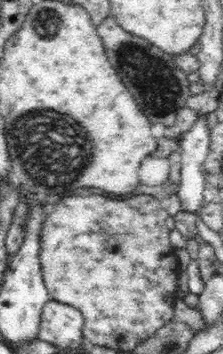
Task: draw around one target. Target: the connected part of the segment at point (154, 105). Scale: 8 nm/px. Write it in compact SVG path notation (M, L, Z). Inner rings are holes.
M107 16L97 25L96 33L103 41L113 68L125 72L119 76L123 84L129 88L129 92L135 96L135 100L139 102L139 108L145 112L145 116L148 116L152 123L161 122L166 127L173 126L177 120L177 112L187 106L185 102L189 96L192 96L188 74L177 67L176 56L167 54L143 37L126 32L113 16Z

